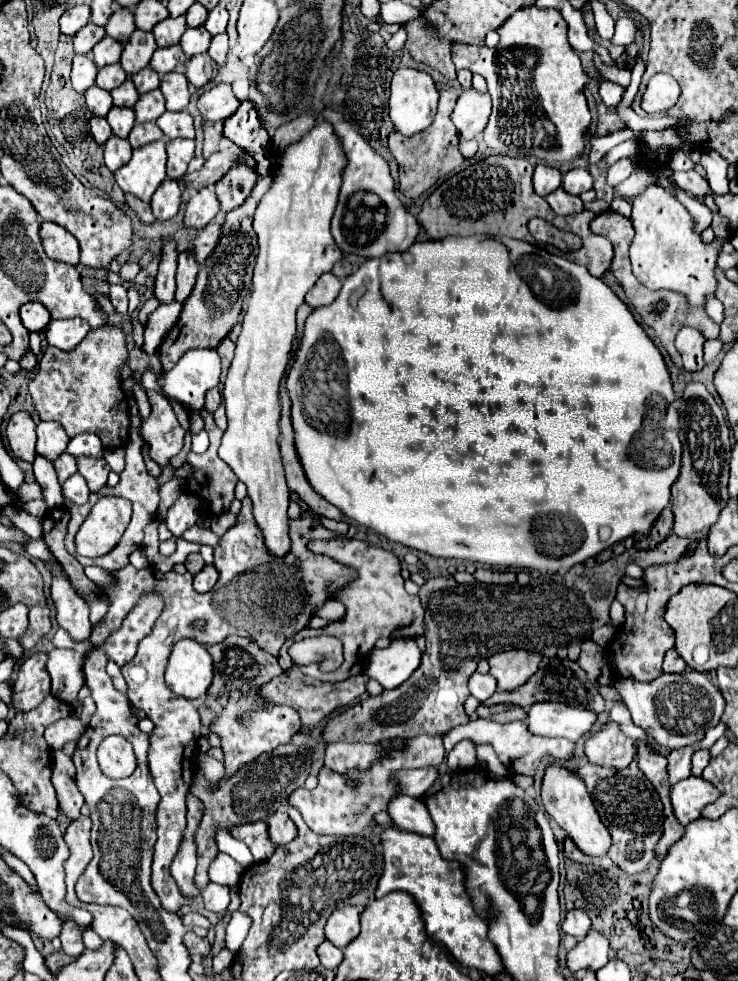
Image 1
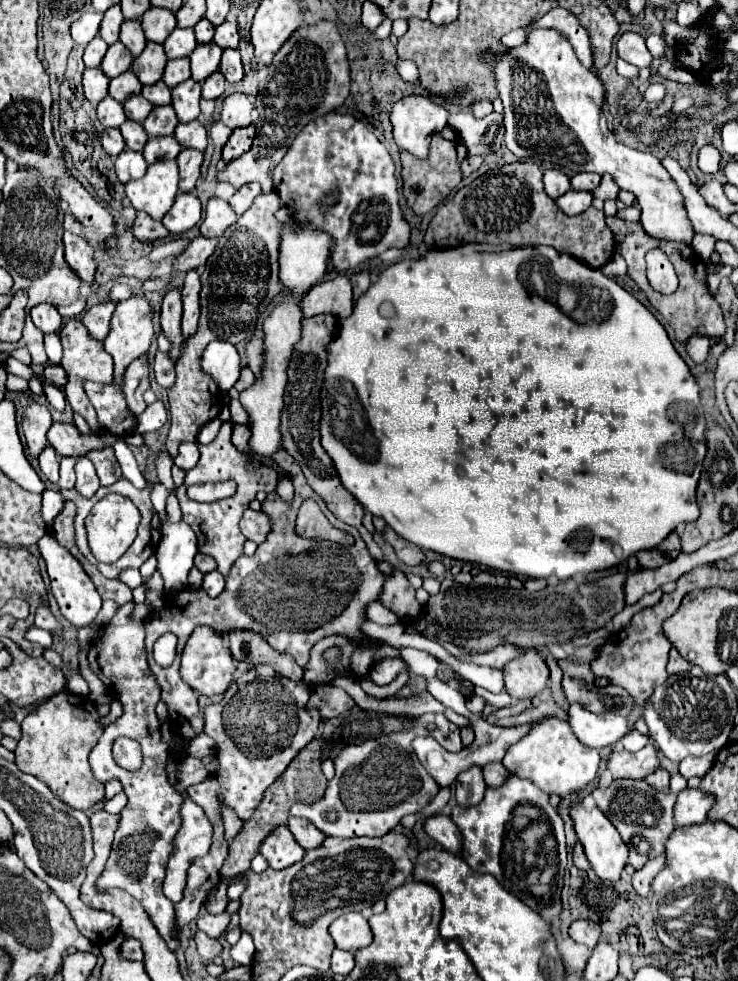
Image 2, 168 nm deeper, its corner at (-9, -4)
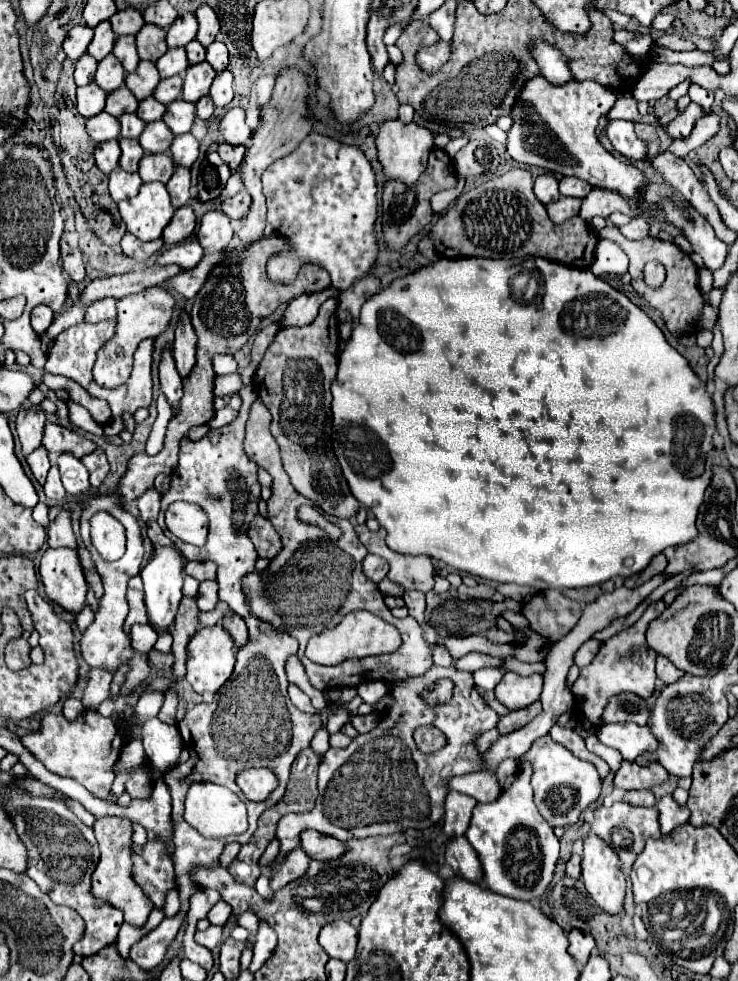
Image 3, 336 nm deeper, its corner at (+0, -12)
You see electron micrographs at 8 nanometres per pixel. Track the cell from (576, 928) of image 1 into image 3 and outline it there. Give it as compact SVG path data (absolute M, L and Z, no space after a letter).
M574 928L574 930L570 930L568 940L570 940L570 948L568 948L570 956L574 960L578 960L580 964L586 964L588 962L588 956L590 956L590 950L596 946L594 944L594 938L590 934Z

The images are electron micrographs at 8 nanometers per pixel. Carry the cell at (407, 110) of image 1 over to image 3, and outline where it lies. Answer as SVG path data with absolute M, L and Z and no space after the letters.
M386 120L376 136L376 146L378 146L380 164L384 166L384 174L388 178L404 180L406 184L414 184L426 168L428 154L434 148L434 134L430 128L420 126L416 122L402 124L400 120Z

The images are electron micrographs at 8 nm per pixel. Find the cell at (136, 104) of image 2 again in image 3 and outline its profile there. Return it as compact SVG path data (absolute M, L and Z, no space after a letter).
M122 114L118 120L122 124L124 138L138 138L140 132L144 130L144 122L136 114Z

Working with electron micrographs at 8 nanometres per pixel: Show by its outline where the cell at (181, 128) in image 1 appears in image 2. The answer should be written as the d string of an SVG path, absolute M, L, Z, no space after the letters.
M193 120L189 124L179 124L175 130L175 138L181 144L181 148L195 148L201 152L207 148L207 132L199 120Z

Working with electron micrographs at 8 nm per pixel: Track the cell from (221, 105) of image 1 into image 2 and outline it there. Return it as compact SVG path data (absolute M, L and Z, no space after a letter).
M235 92L225 98L221 120L229 128L243 128L251 124L251 110L253 110L253 104L247 100L247 96L241 92Z

